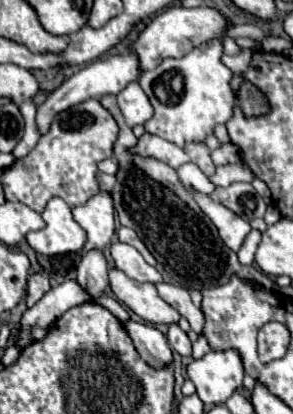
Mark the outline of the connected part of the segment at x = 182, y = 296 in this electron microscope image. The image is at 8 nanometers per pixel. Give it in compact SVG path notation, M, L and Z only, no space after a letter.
M165 282L155 284L155 288L157 288L159 296L161 296L167 304L171 304L181 316L185 316L185 318L189 320L191 330L195 330L197 334L203 332L205 316L203 316L203 312L191 302L191 296L189 296L189 292L187 292L185 288L173 286L173 284L165 284Z

